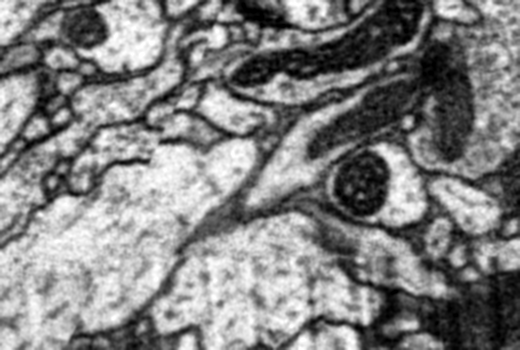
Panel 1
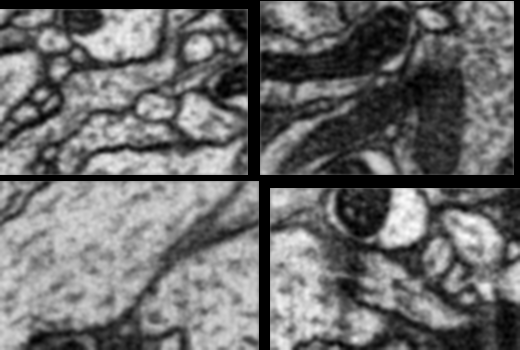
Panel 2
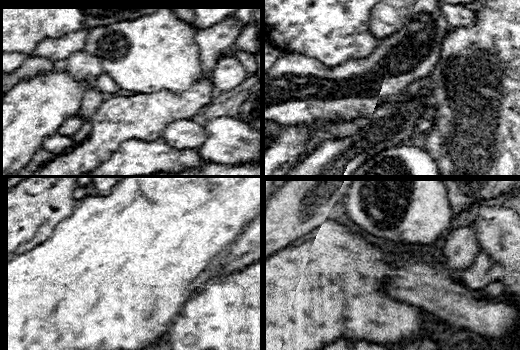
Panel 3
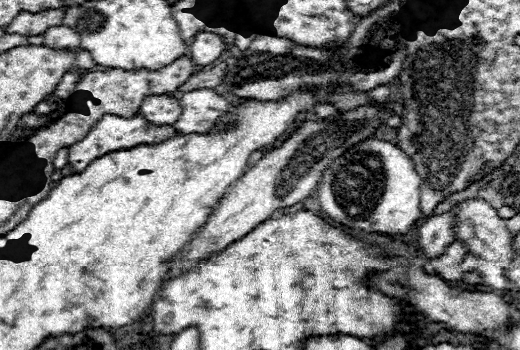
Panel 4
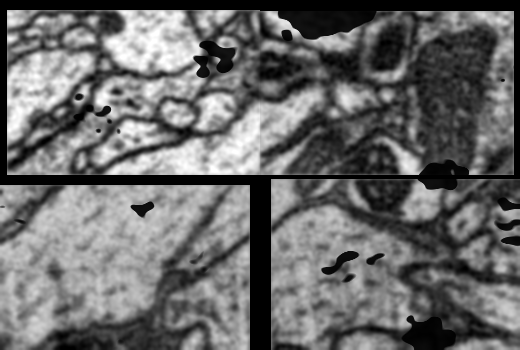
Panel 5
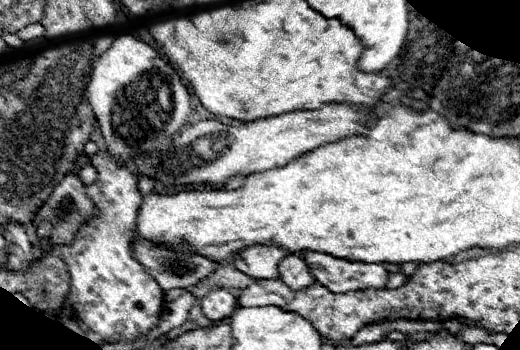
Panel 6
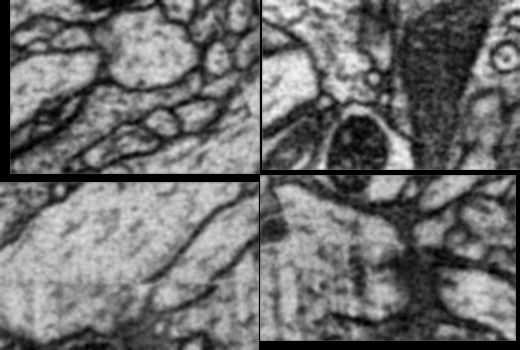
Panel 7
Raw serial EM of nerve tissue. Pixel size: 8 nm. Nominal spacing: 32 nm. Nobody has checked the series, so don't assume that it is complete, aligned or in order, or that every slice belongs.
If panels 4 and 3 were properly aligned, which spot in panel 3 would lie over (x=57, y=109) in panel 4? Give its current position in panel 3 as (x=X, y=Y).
(x=77, y=133)

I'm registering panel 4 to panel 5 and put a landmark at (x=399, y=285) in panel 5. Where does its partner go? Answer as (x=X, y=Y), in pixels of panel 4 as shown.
(x=372, y=292)

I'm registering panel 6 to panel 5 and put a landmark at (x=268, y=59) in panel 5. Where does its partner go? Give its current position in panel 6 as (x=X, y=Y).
(x=173, y=270)

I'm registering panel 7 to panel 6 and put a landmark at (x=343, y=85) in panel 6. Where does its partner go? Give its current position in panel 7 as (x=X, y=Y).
(x=204, y=315)

